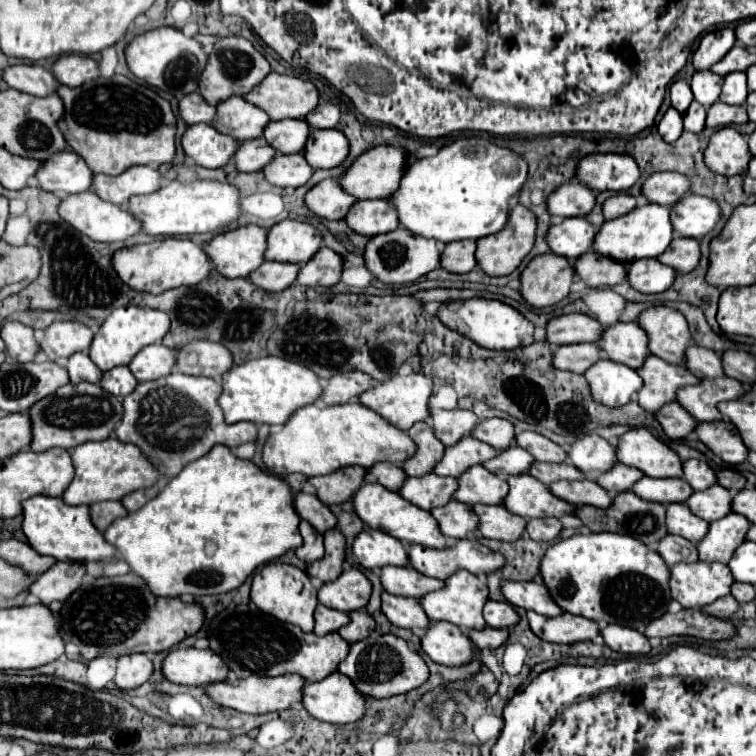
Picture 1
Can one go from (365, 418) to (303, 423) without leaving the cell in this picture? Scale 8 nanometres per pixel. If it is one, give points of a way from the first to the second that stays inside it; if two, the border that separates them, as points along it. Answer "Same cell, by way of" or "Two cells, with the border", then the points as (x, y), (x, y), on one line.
Same cell, by way of (334, 412)

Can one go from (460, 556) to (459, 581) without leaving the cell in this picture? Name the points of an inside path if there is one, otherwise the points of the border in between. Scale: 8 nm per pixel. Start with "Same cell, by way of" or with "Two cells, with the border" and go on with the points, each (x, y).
Two cells, with the border (445, 581), (448, 576), (451, 576), (459, 569), (468, 570), (468, 572), (482, 577)

